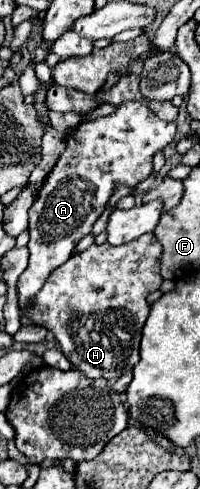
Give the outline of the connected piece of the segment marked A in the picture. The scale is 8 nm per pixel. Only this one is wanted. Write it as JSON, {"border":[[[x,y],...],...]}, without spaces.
{"border":[[[141,101],[121,103],[113,115],[85,121],[71,131],[65,151],[61,153],[57,165],[51,169],[51,173],[47,175],[47,179],[43,183],[43,193],[39,193],[39,197],[35,199],[35,205],[31,205],[31,209],[29,209],[31,239],[29,239],[27,247],[29,247],[31,257],[29,257],[27,269],[21,273],[21,277],[17,281],[17,293],[19,293],[21,307],[29,305],[29,297],[33,297],[43,287],[49,273],[53,269],[57,269],[59,265],[63,265],[73,255],[73,249],[79,243],[79,239],[83,239],[87,233],[91,233],[93,223],[105,211],[105,205],[111,199],[115,187],[117,185],[135,187],[139,181],[153,175],[151,159],[153,159],[155,151],[165,149],[173,141],[173,137],[175,137],[175,123],[159,119]]]}

